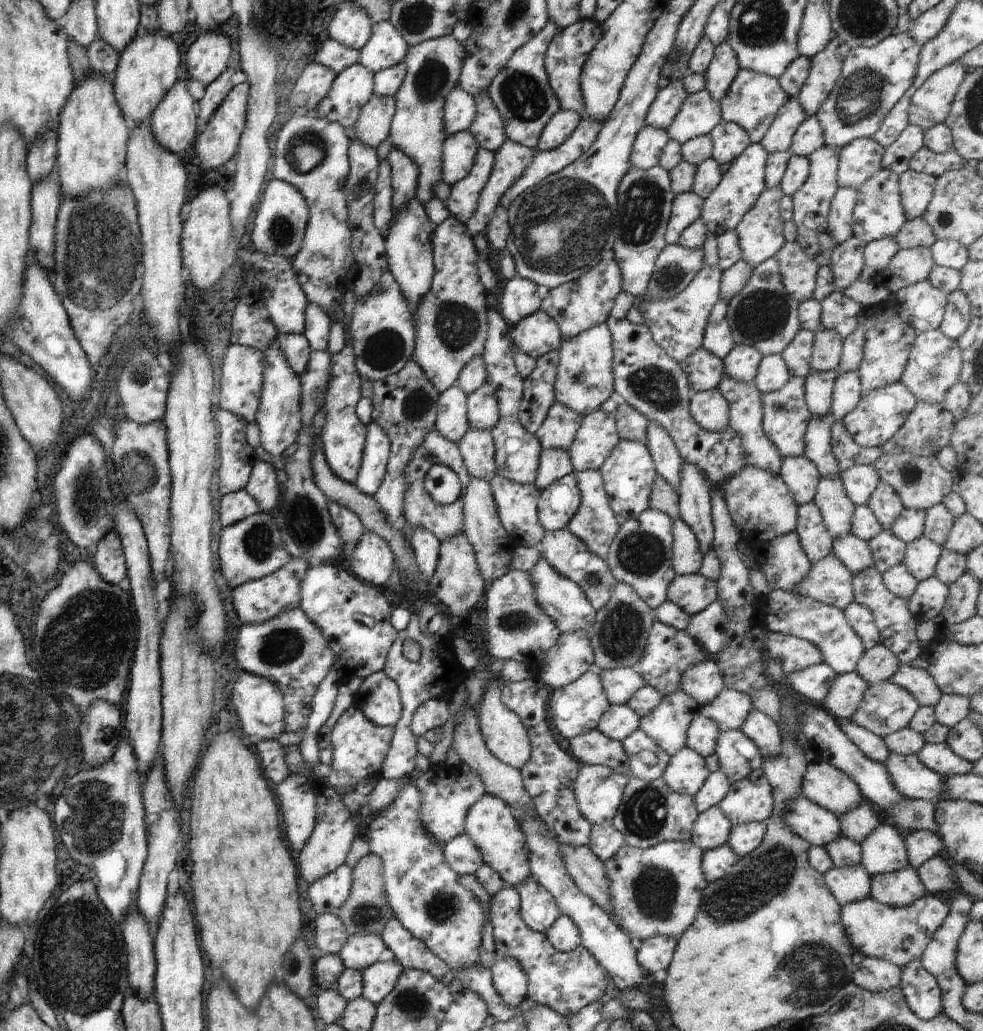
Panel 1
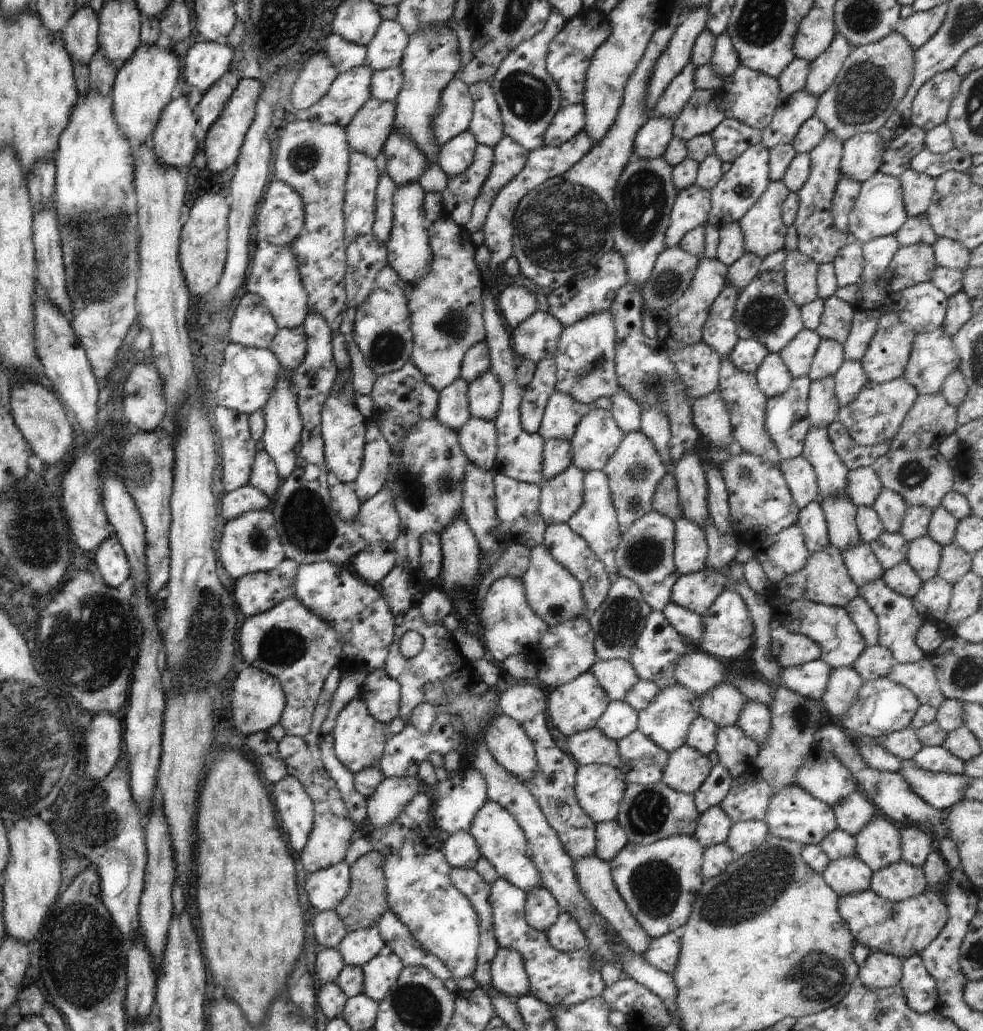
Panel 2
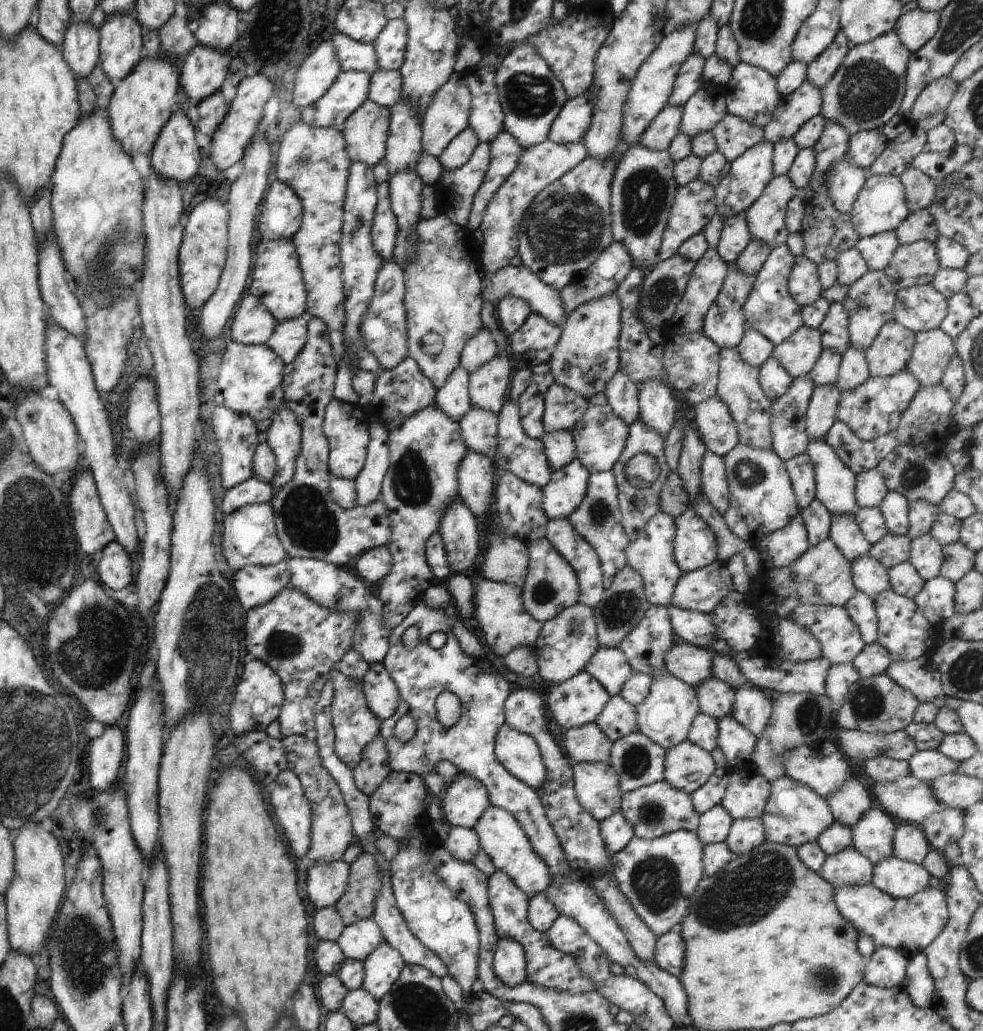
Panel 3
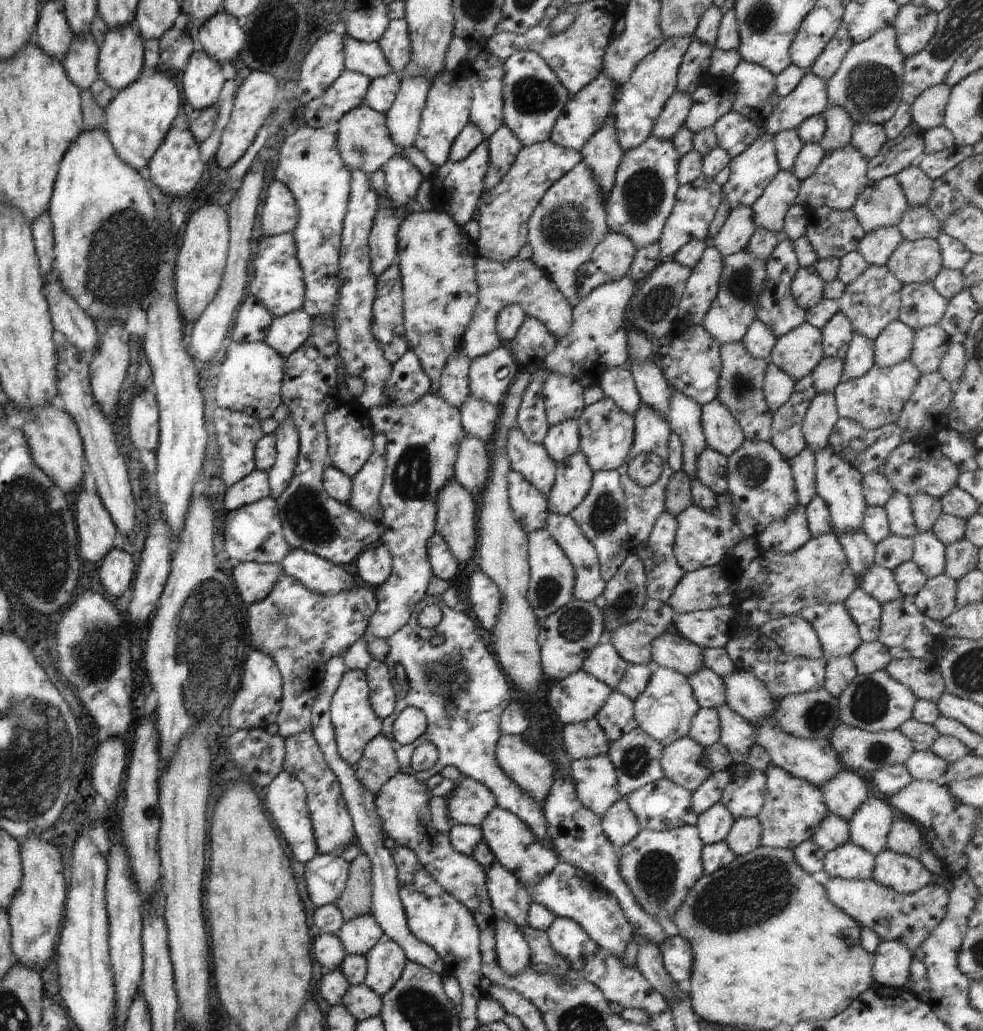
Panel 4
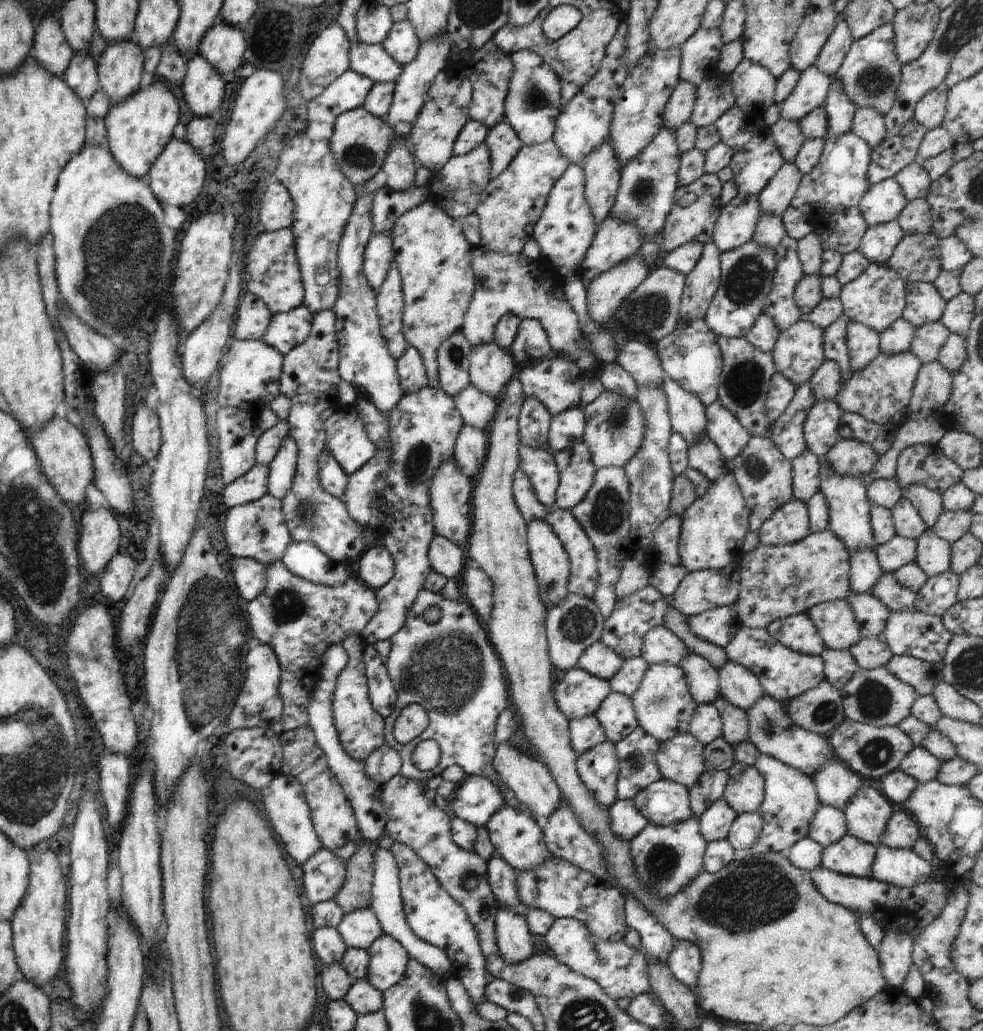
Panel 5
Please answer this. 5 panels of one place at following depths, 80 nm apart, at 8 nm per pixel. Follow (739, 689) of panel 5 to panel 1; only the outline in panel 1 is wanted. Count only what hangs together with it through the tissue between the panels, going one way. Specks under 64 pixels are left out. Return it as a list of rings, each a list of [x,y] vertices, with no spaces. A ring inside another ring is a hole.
[[[761,711],[750,712],[741,732],[758,748],[764,759],[778,757],[782,751],[783,737],[780,728]]]

